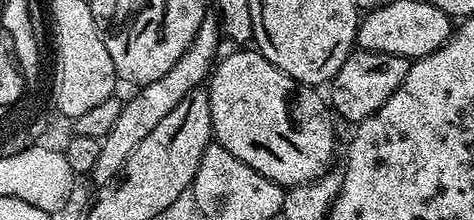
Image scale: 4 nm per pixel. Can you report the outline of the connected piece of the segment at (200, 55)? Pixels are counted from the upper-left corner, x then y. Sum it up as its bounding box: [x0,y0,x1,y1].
[91,17,223,184]

